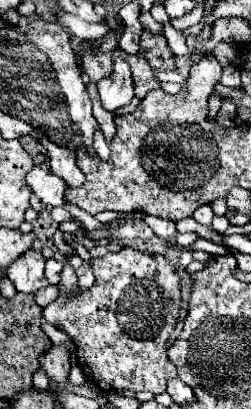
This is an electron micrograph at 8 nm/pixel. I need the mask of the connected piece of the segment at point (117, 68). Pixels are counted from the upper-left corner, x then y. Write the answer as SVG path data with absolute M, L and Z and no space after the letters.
M112 51L112 59L114 59L114 75L98 83L98 93L102 107L110 113L118 113L120 107L126 107L132 101L134 81L128 63L122 59L122 53Z

